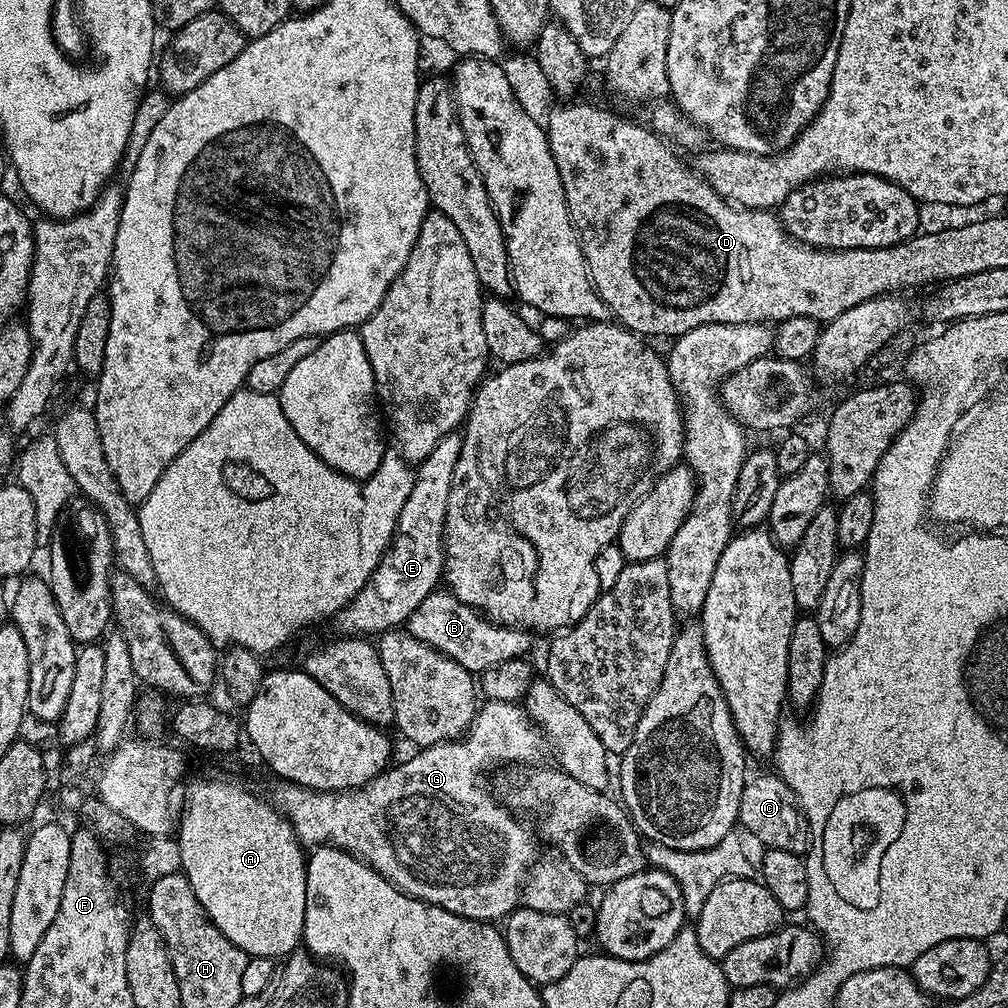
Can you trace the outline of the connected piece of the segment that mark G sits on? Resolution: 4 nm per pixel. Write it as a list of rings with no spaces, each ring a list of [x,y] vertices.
[[[484,700],[479,705],[476,717],[472,719],[466,735],[458,740],[447,740],[441,744],[430,744],[419,749],[417,756],[409,758],[405,764],[389,767],[387,770],[374,777],[369,784],[363,784],[361,788],[349,788],[346,792],[315,792],[309,788],[304,788],[300,784],[289,784],[287,782],[277,783],[277,788],[270,795],[271,803],[284,817],[292,823],[292,829],[296,832],[296,838],[301,845],[309,846],[331,846],[333,848],[343,848],[357,860],[369,864],[382,878],[386,878],[392,883],[393,889],[405,892],[408,896],[413,896],[415,900],[423,900],[426,904],[433,904],[442,910],[454,913],[455,916],[462,916],[465,920],[479,920],[481,922],[500,922],[512,912],[516,911],[522,900],[522,893],[528,878],[529,871],[533,864],[537,863],[536,844],[532,841],[533,833],[523,828],[517,817],[513,816],[503,803],[494,795],[490,787],[490,776],[488,771],[491,768],[499,769],[501,766],[528,766],[542,748],[542,736],[532,719],[519,703],[498,702],[497,700]]]

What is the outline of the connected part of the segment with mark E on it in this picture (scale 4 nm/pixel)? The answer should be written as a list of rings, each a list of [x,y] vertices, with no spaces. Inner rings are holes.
[[[459,431],[446,434],[415,469],[416,481],[410,498],[406,498],[406,506],[402,506],[402,514],[398,514],[396,532],[387,552],[372,571],[366,586],[335,614],[334,623],[341,637],[376,638],[399,629],[407,625],[410,614],[422,606],[422,598],[437,591],[444,575],[444,523],[450,486],[454,482],[454,466],[458,466],[463,441]]]

